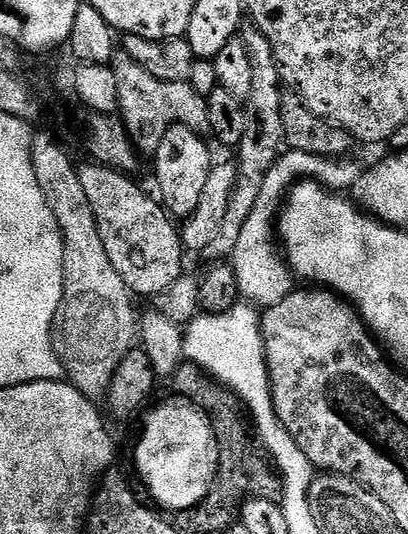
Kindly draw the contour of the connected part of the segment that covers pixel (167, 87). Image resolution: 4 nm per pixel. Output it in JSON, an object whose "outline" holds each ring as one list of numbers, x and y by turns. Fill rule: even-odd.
{"outline":[[117,52,111,60,111,68,118,80,119,117,127,128,132,141,141,151,154,152,171,126,199,127,208,120,208,99,203,98,188,82,158,80,150,76,142,64,123,52]]}

